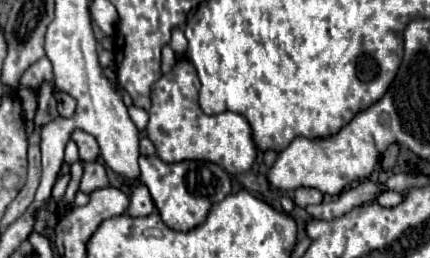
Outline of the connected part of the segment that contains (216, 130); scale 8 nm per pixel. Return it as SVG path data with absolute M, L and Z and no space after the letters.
M178 56L172 72L164 74L152 86L152 108L148 114L150 120L146 134L164 162L206 160L222 166L228 174L242 174L248 172L256 160L252 128L242 114L224 112L218 116L206 116L202 112L198 106L198 74L194 64L184 56Z

